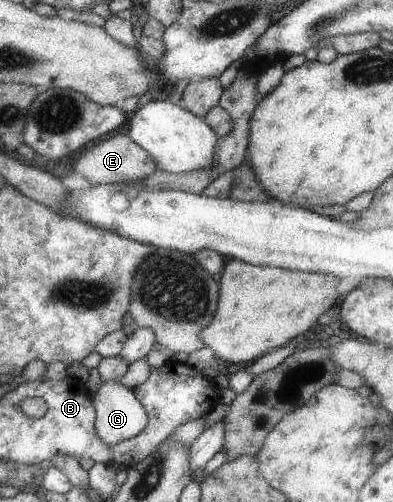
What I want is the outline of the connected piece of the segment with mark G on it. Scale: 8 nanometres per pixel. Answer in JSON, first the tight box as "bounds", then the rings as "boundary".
{"bounds":[92,380,146,444],"boundary":[[[101,380],[92,394],[96,408],[95,430],[106,444],[136,436],[146,426],[146,412],[134,393],[117,380]]]}

